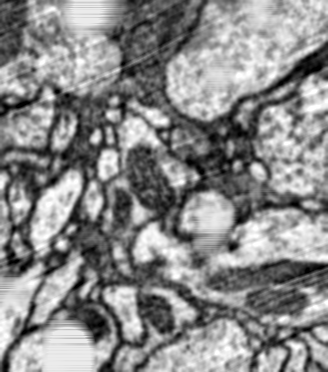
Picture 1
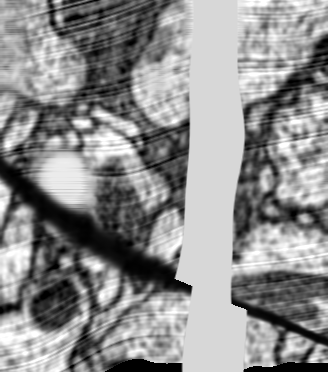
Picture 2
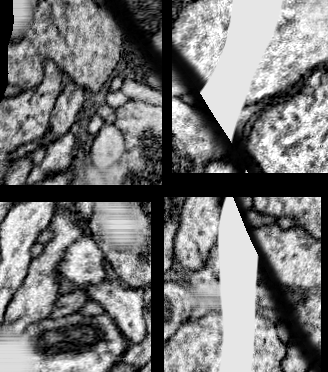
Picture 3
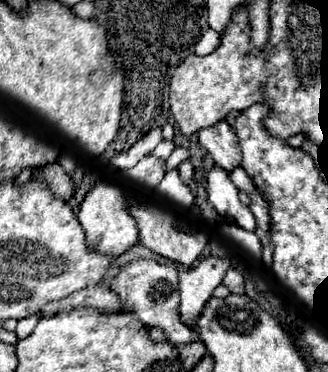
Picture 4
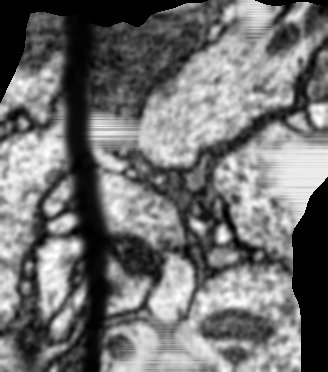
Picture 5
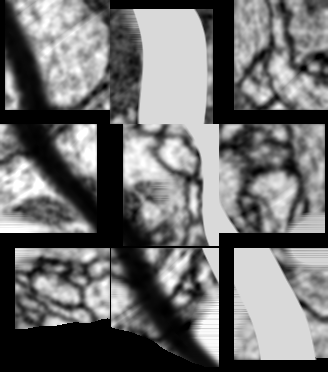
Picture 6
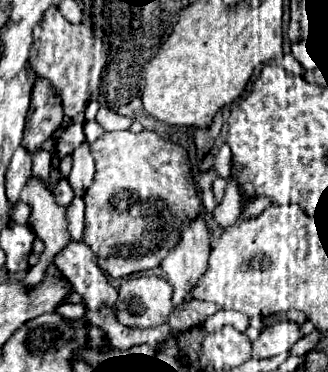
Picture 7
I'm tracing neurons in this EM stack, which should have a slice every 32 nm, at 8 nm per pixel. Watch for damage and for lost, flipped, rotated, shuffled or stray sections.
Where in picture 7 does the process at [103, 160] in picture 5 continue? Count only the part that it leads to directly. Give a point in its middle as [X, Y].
[113, 122]

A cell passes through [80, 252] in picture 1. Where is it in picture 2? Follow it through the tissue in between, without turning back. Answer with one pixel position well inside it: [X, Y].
[13, 260]

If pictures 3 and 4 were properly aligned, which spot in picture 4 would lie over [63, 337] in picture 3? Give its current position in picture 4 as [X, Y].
[235, 316]

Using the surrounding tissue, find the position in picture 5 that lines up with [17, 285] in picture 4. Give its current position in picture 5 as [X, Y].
[229, 346]

